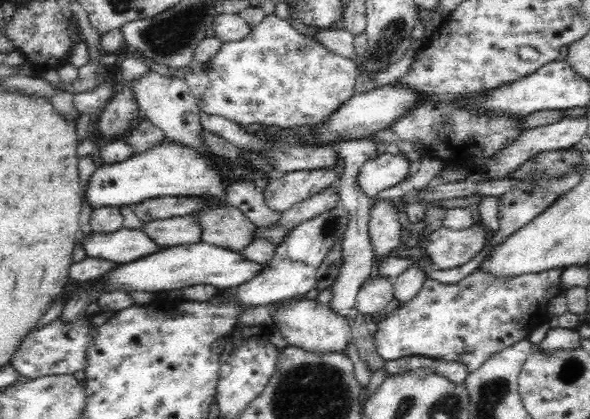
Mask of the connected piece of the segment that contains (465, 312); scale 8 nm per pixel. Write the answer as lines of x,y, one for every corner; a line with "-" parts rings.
565,267
553,268
511,279
494,278
489,274
474,271
458,284
451,285
439,284
426,278
421,292
413,300
392,311
378,324
379,330
373,338
378,355
384,361
422,356
435,360
461,362
467,367
468,373
475,372
496,352
529,337
541,322
548,320
549,317
543,307
549,300
563,294
565,289
561,283
561,276
565,270
567,270

